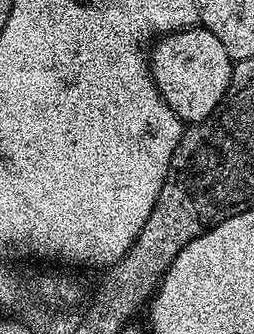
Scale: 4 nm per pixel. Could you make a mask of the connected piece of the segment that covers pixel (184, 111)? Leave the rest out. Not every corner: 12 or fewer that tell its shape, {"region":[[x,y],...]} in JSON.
{"region":[[202,27],[150,46],[151,78],[184,123],[223,102],[233,62]]}

